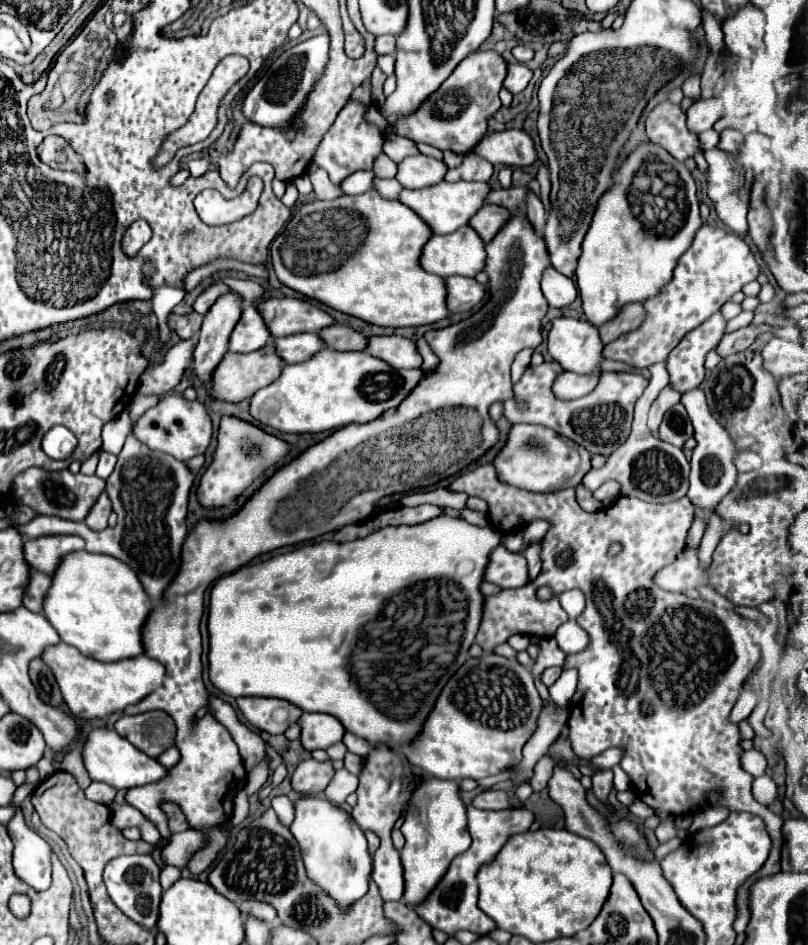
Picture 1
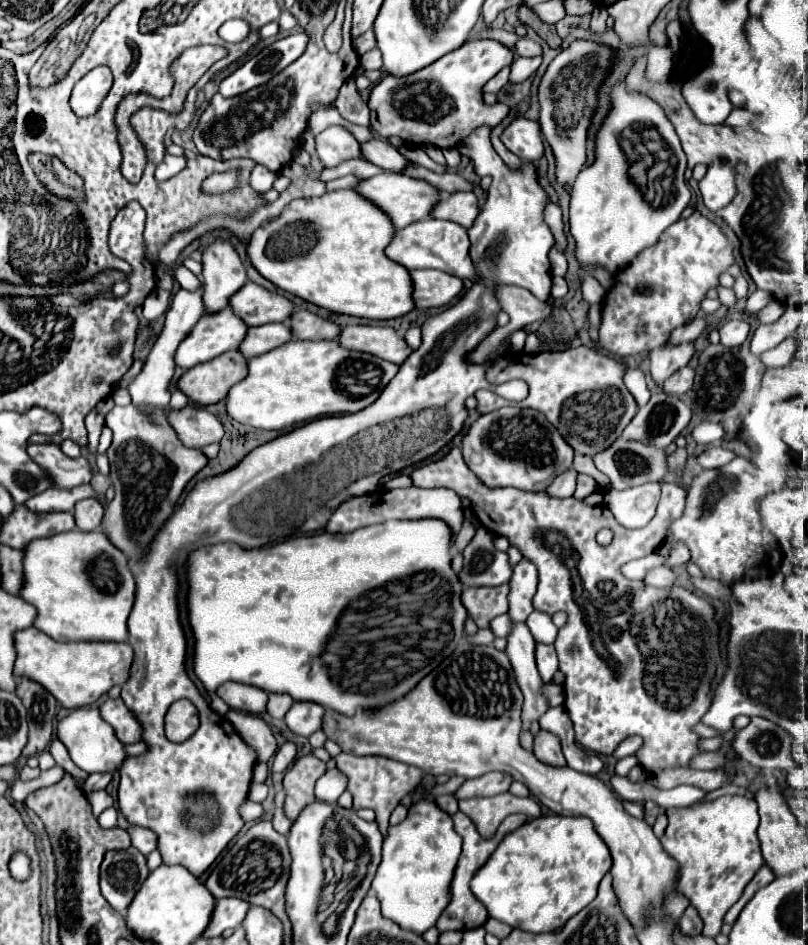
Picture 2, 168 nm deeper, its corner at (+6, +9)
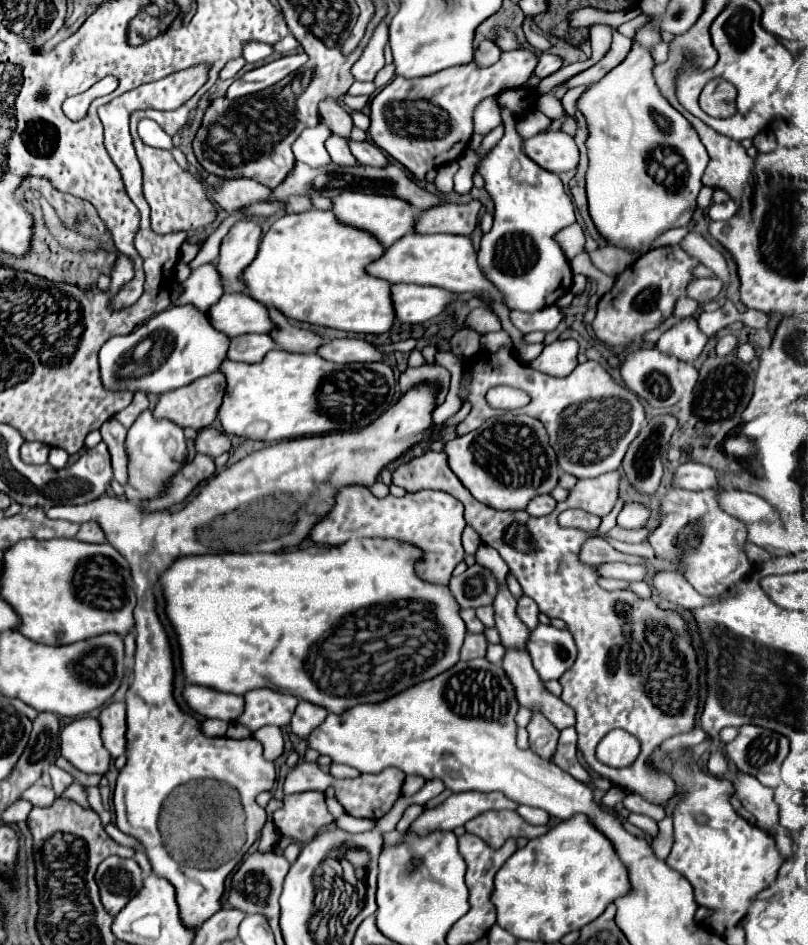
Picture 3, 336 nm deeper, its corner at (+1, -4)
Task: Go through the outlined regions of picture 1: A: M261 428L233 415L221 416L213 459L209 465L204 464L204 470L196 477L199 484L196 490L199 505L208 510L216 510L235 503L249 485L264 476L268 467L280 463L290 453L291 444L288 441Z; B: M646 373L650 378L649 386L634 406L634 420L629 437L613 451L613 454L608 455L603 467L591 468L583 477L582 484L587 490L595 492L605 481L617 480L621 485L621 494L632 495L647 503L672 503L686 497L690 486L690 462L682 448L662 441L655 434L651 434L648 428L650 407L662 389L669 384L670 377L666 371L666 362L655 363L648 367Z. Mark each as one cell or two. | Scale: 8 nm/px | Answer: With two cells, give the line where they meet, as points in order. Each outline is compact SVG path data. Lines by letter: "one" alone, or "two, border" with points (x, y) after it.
A: one
B: one

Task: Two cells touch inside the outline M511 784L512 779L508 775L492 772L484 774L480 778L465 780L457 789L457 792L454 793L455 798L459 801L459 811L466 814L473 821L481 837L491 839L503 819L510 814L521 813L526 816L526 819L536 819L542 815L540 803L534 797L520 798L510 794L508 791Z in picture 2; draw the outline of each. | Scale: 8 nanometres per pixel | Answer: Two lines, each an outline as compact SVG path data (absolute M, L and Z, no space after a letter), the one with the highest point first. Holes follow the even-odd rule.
M500 772L484 774L483 777L467 779L455 792L455 798L463 801L474 797L491 797L509 791L512 779Z
M510 792L491 797L474 797L458 802L459 811L466 814L481 837L491 839L499 825L510 814L521 813L528 818L540 818L540 803L534 797L520 798Z

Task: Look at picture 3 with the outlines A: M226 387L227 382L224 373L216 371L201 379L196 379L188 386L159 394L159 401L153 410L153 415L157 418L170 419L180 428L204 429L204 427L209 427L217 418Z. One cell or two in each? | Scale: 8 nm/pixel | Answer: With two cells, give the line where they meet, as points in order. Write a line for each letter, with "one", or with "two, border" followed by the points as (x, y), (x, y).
A: one

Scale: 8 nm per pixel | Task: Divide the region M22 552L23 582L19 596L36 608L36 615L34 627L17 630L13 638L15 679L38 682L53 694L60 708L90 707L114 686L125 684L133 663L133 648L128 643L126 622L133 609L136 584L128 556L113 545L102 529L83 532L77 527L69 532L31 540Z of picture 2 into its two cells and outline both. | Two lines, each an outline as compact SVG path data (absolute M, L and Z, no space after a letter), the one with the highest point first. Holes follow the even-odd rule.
M77 527L75 530L70 530L69 532L60 532L60 534L53 534L47 538L36 538L36 540L31 540L26 544L26 548L22 549L23 552L23 562L22 562L22 574L23 582L21 590L19 591L19 596L23 598L24 602L29 602L33 607L36 608L35 621L33 622L34 628L46 634L48 638L59 642L69 642L69 641L111 641L111 642L126 642L128 641L128 621L129 613L132 612L136 584L133 578L133 573L129 568L128 556L119 547L113 545L109 537L102 529L95 530L92 532L83 532Z
M34 627L17 630L13 640L16 652L13 667L15 679L38 682L44 690L53 694L60 708L90 707L114 686L125 684L133 663L133 648L128 641L59 642Z

